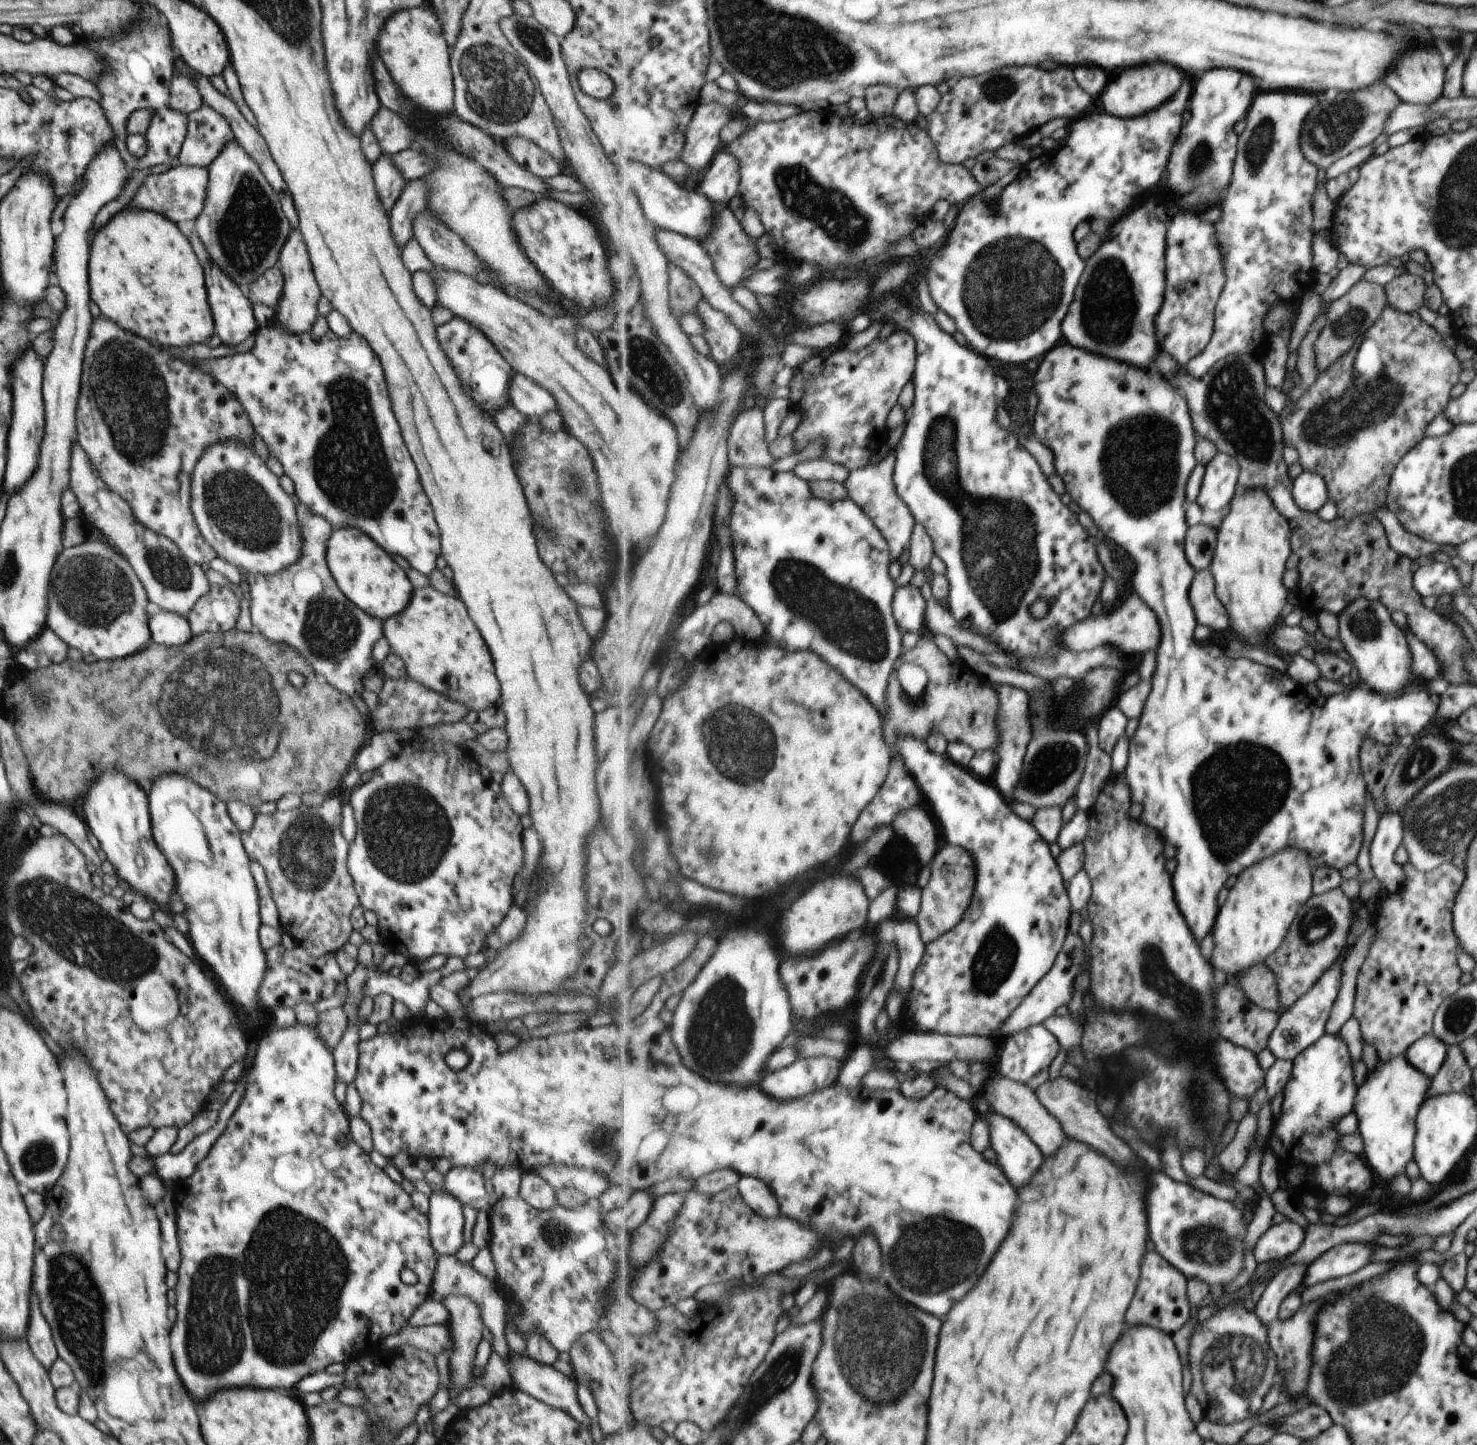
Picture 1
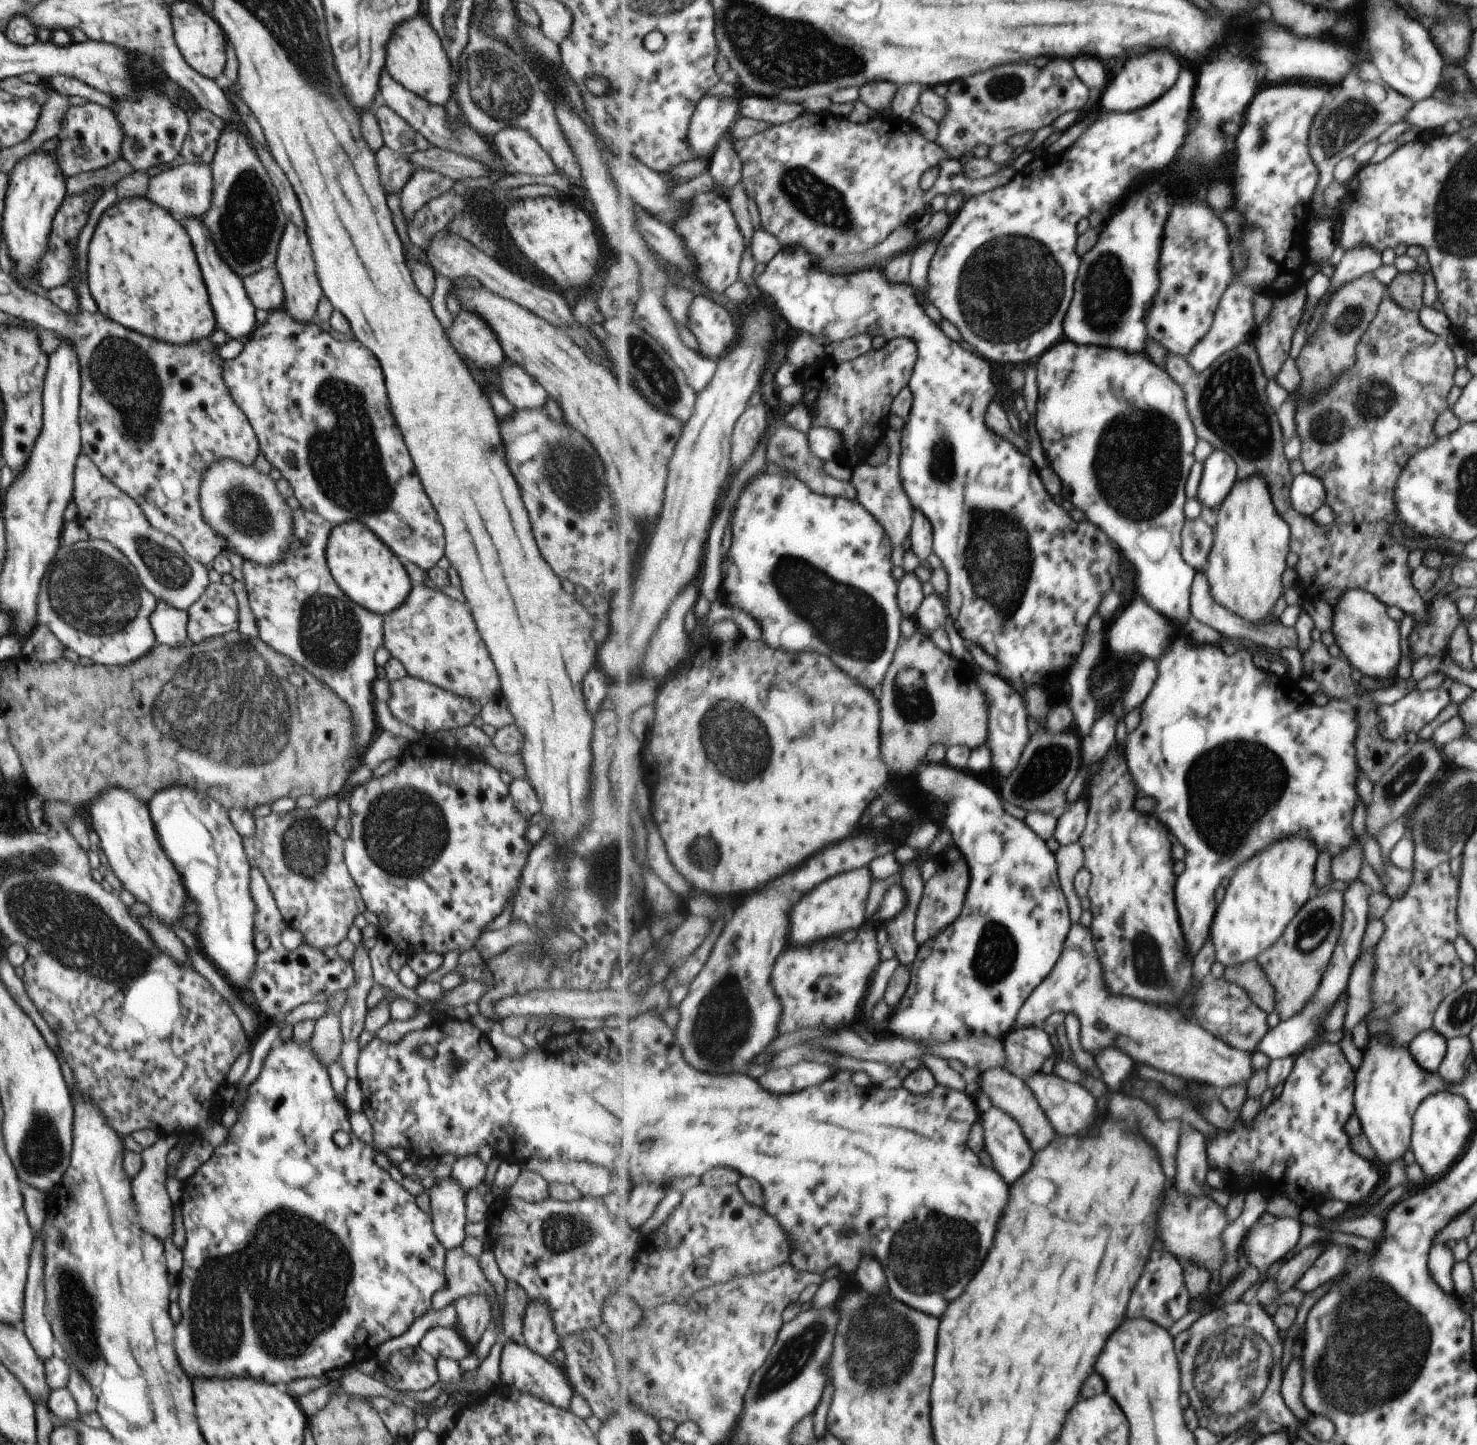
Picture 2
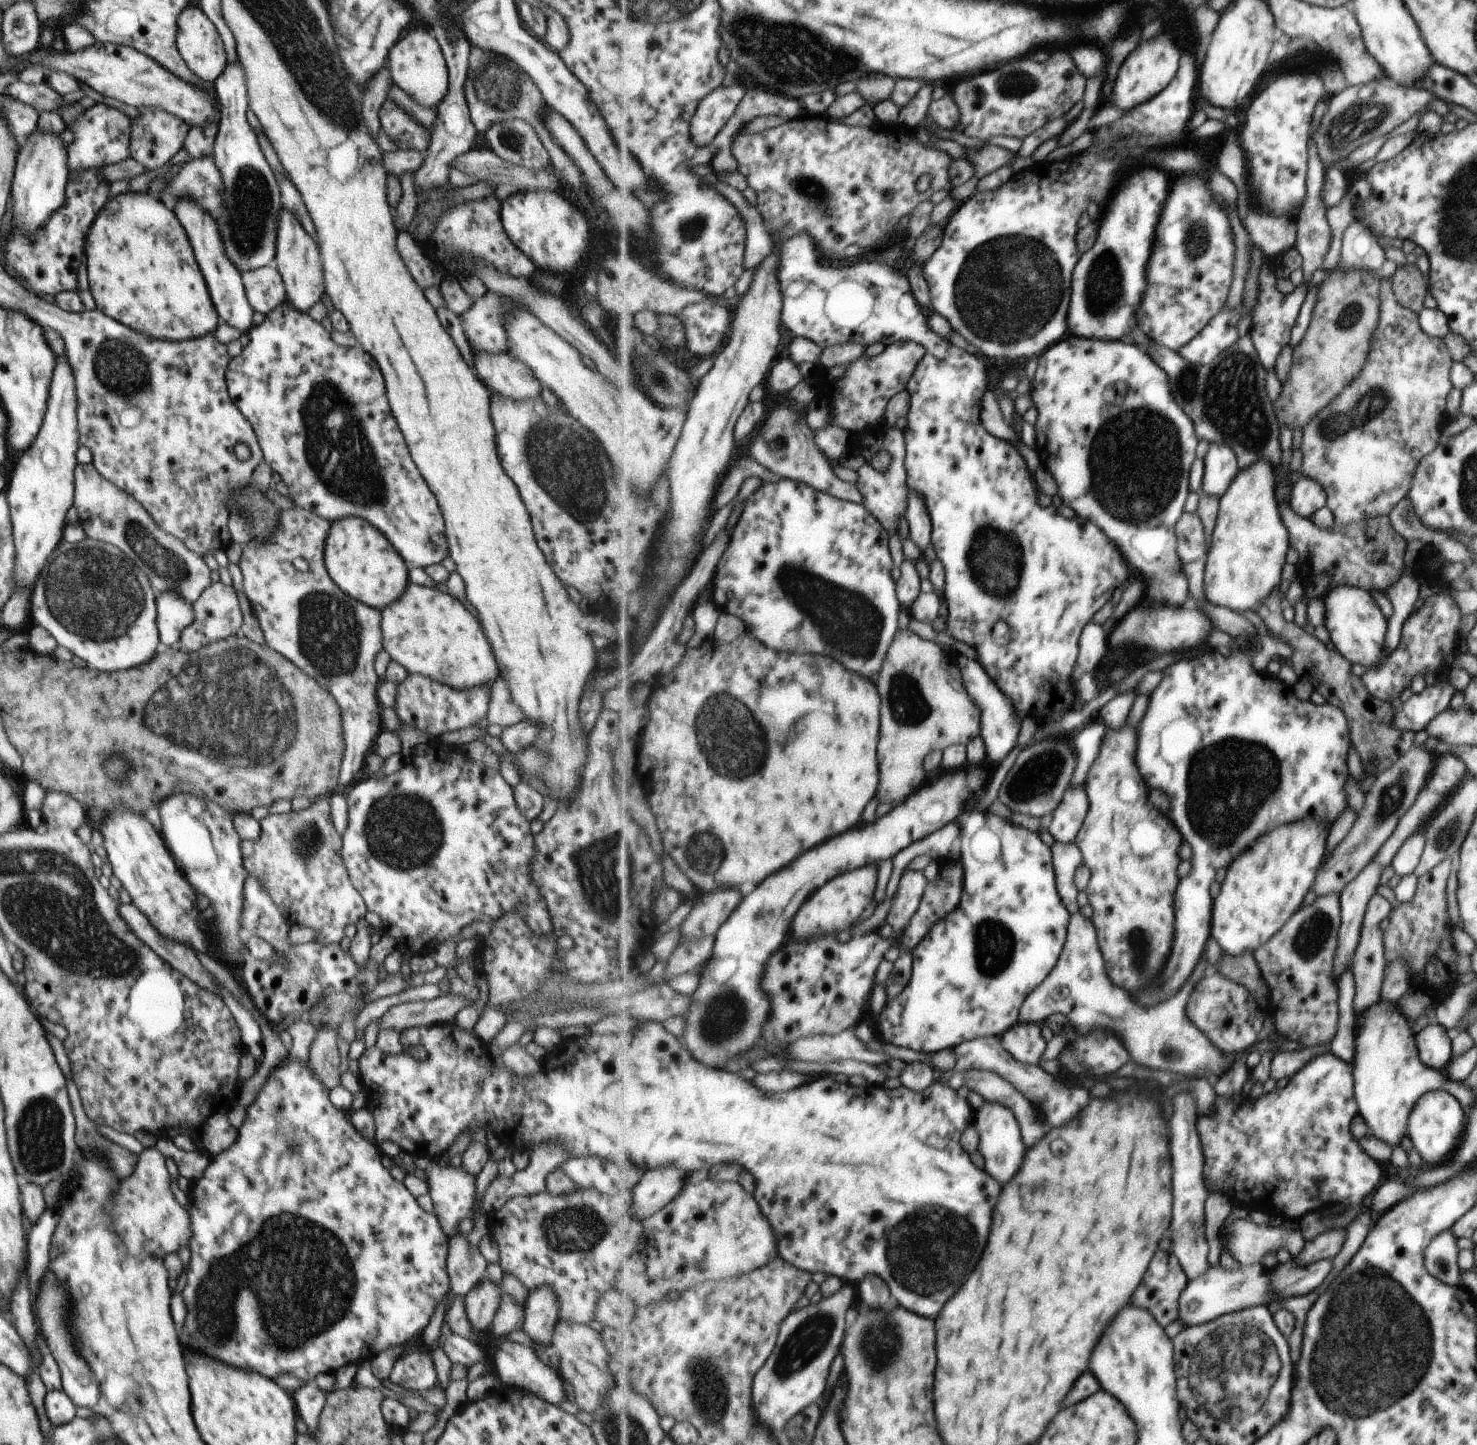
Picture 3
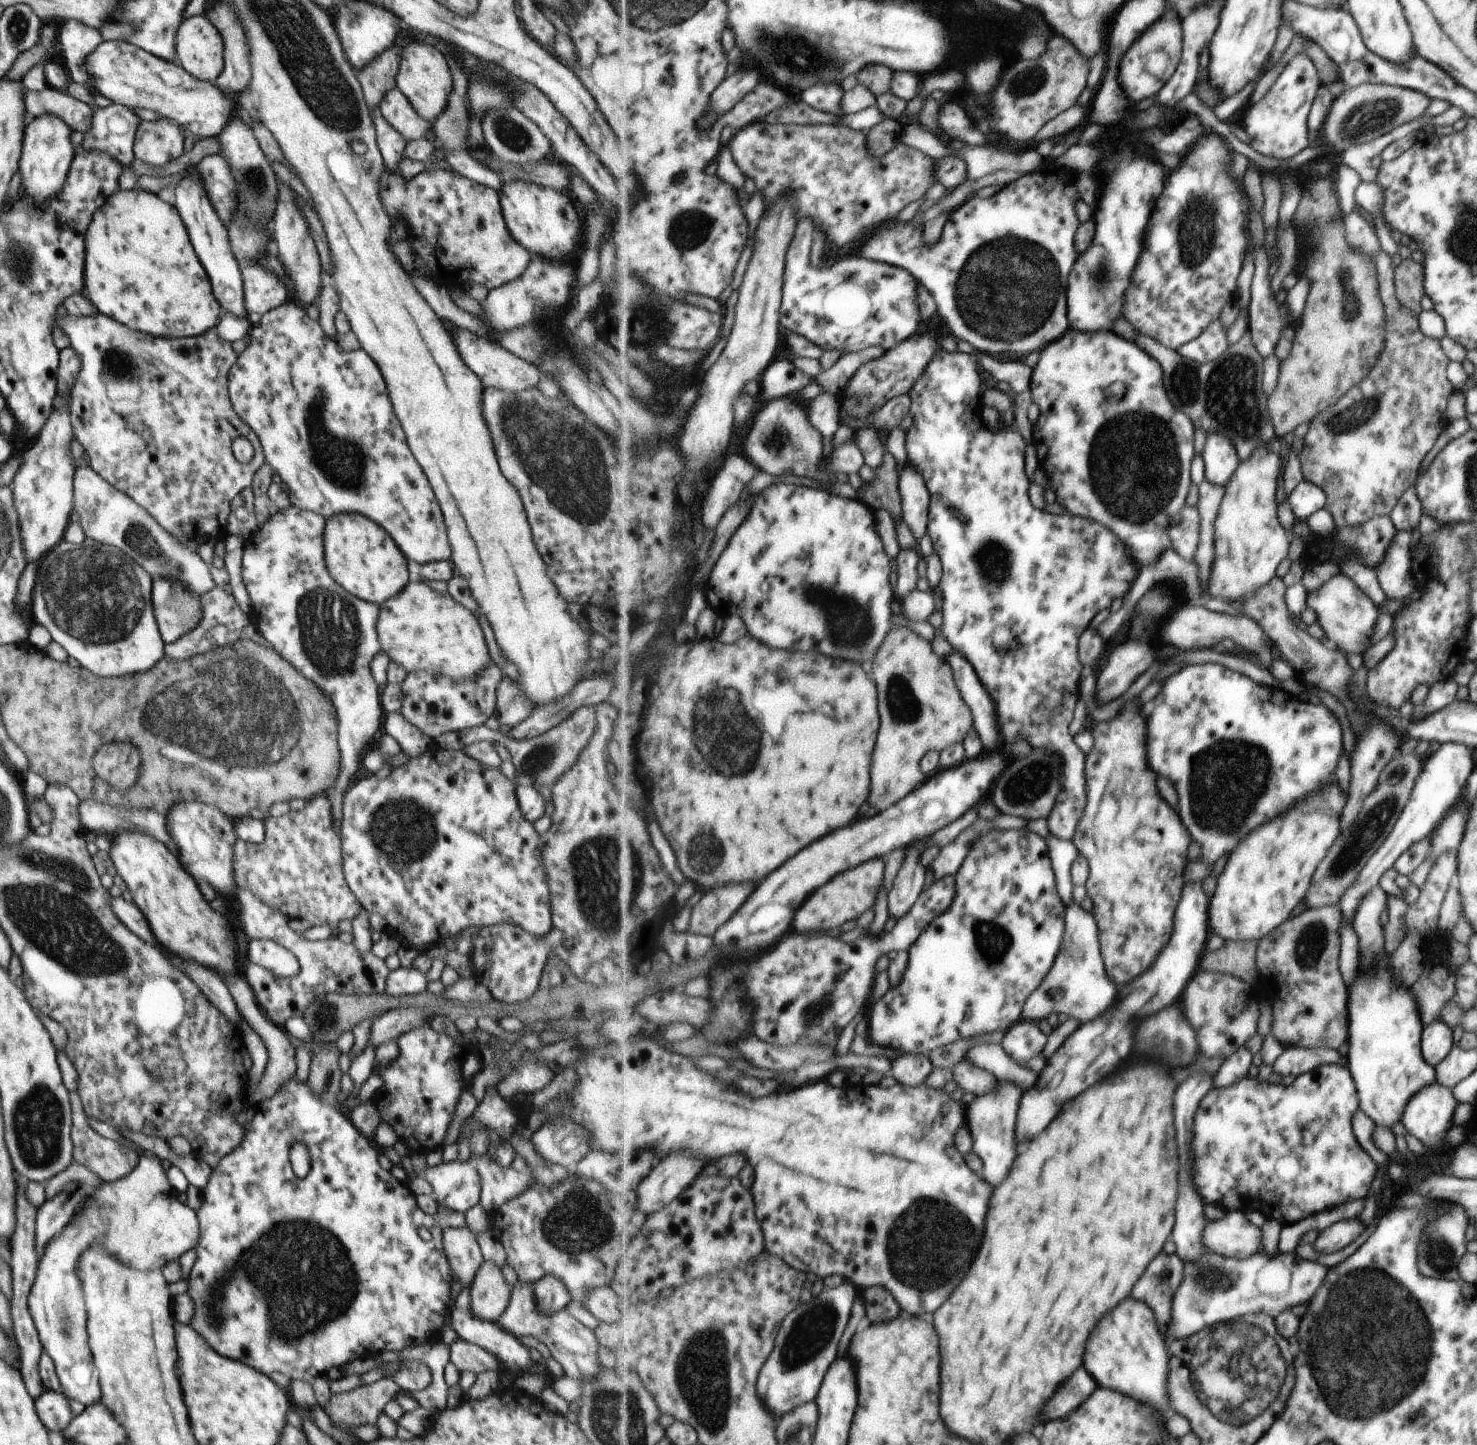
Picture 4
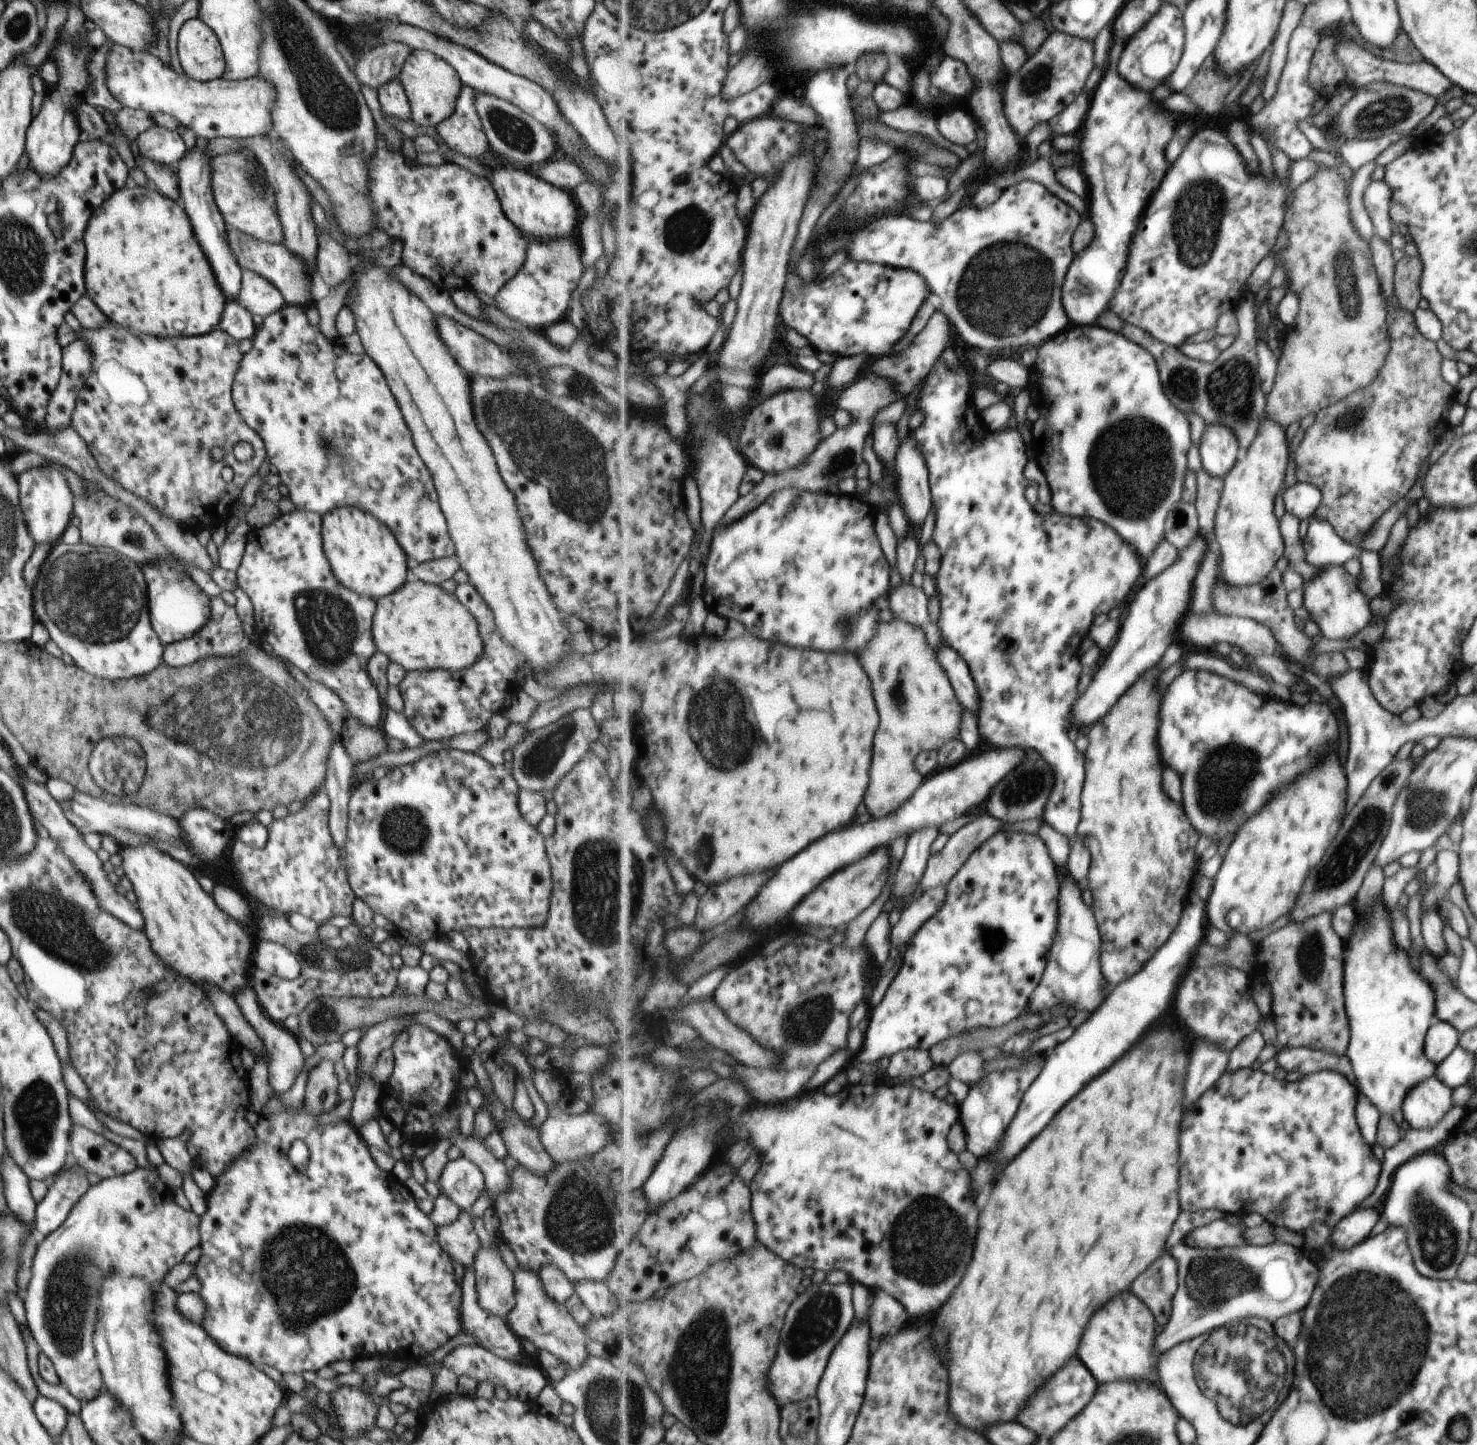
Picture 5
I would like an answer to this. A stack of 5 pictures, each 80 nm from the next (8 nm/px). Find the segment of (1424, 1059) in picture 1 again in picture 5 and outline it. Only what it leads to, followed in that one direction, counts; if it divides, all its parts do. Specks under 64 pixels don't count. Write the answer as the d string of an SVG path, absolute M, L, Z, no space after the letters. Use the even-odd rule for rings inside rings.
M1435 1020L1425 1036L1425 1055L1438 1065L1457 1045L1460 1034L1446 1021Z

